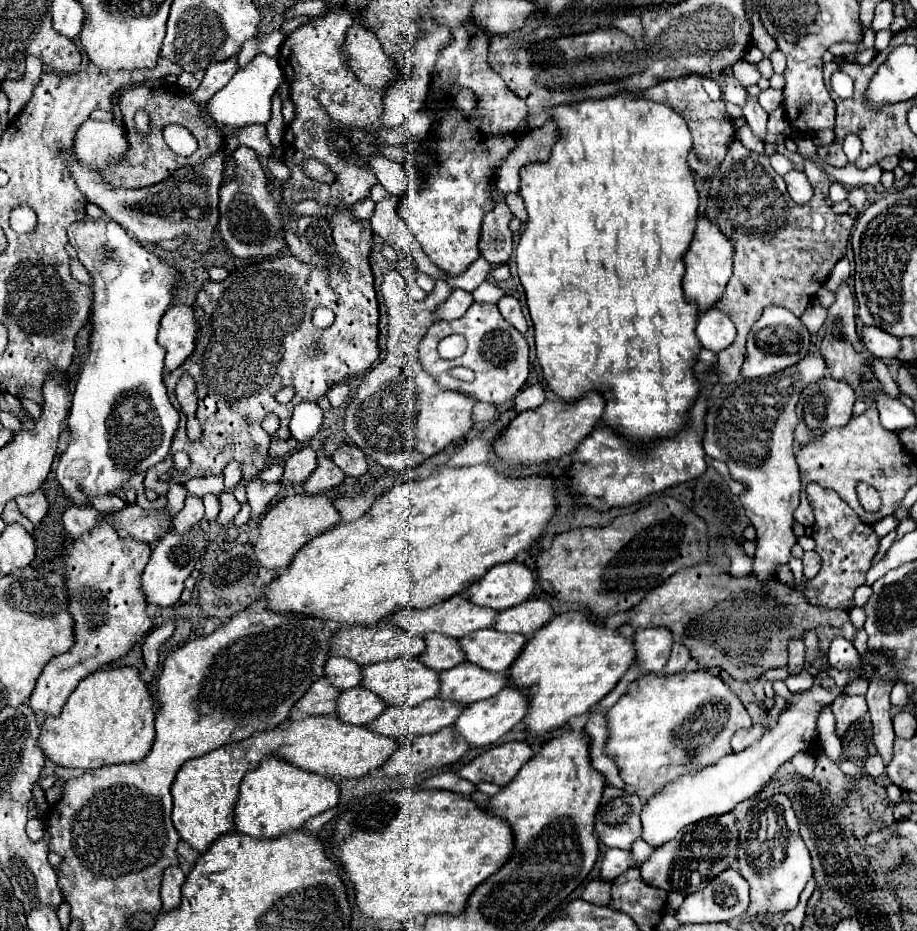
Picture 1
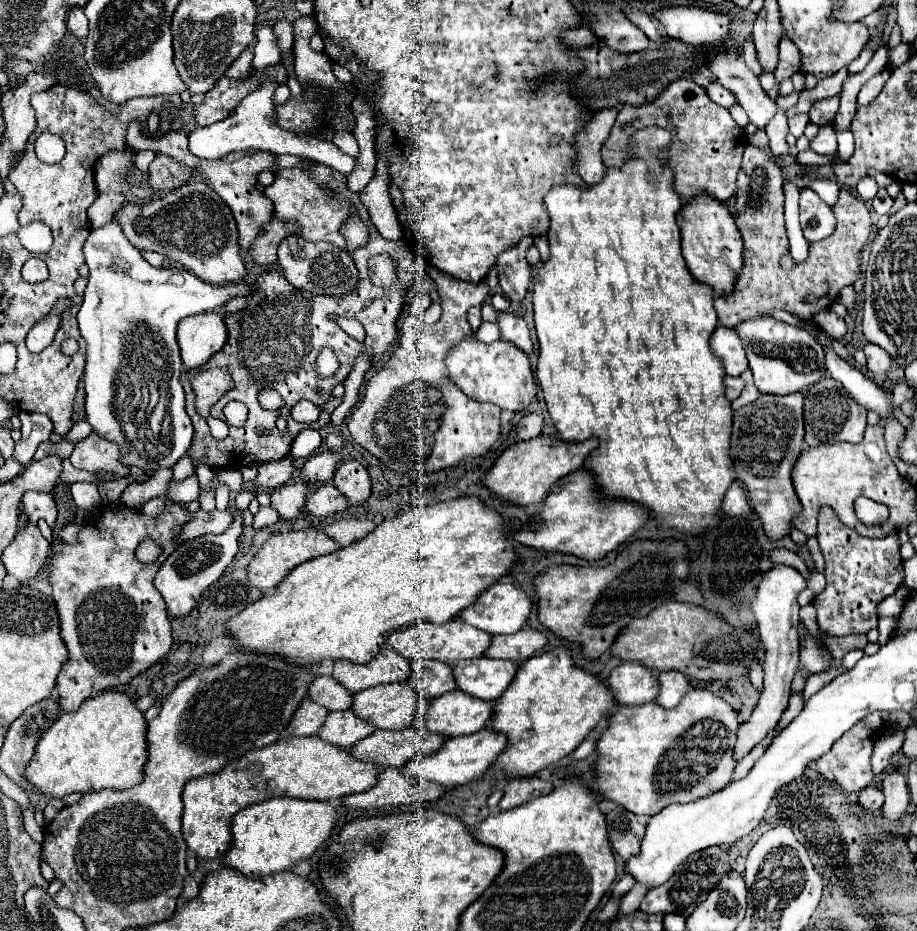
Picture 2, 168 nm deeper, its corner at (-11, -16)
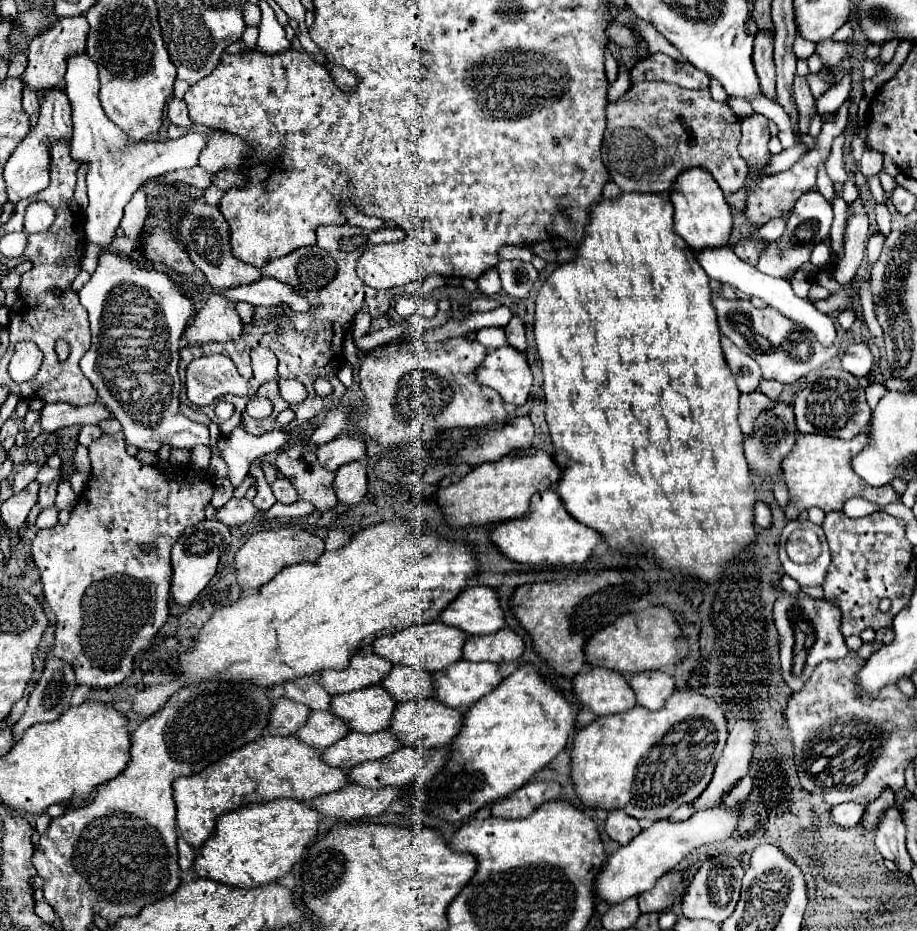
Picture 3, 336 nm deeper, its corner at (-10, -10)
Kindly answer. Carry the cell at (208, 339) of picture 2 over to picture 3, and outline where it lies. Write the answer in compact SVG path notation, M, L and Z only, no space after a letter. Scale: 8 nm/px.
M210 294L204 308L184 328L182 340L188 346L204 346L212 342L228 342L238 338L242 322L234 310L234 302L226 302L220 294Z

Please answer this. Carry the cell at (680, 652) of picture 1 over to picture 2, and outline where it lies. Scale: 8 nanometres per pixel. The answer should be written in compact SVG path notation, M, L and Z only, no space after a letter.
M661 672L657 676L657 684L659 684L659 696L657 696L657 704L661 704L663 708L675 708L681 698L687 694L687 690L691 688L687 678L681 672Z

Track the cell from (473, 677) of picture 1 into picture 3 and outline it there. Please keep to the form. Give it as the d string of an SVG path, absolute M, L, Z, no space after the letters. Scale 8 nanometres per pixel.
M436 698L408 700L408 702L400 702L396 706L396 712L390 722L390 730L396 732L396 736L402 740L404 746L416 746L418 750L426 748L426 746L442 748L442 746L450 746L454 742L454 738L458 736L458 730L462 728L462 720L464 720L464 710L450 708Z

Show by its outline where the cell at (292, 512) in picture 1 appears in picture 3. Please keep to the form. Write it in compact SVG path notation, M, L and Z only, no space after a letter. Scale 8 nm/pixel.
M280 528L280 530L266 530L266 532L256 532L248 538L248 542L236 552L234 556L234 566L238 572L238 584L248 590L248 588L260 588L268 584L282 568L290 564L300 564L300 562L314 562L324 554L324 540L300 530L300 528Z

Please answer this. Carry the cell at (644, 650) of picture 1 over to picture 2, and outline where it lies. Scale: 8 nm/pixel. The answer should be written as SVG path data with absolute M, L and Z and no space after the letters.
M621 662L603 680L619 706L647 704L659 694L655 674L639 662Z

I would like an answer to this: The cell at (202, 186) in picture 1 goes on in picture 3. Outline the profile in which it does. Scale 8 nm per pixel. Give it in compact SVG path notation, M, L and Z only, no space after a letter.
M198 198L190 200L186 210L182 210L180 218L176 220L174 234L176 234L176 240L190 254L190 260L198 266L198 270L202 270L202 274L206 276L206 280L212 288L222 290L222 288L230 288L230 286L240 286L240 284L246 284L246 282L254 282L254 278L262 276L258 268L238 260L232 254L230 226L228 226L226 218L222 216L220 208L210 206L206 200L198 200Z

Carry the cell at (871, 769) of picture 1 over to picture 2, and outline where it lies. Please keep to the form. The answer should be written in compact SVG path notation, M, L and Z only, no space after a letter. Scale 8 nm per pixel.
M869 786L869 788L865 788L865 790L859 792L857 804L859 804L863 810L867 810L867 812L875 812L875 810L879 810L879 808L883 806L883 792L881 792L879 788Z

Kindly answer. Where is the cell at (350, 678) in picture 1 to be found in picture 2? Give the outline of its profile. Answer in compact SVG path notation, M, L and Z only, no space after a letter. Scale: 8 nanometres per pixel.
M317 676L307 694L313 702L329 710L349 710L351 708L351 692L347 692L341 684L337 684L331 676Z

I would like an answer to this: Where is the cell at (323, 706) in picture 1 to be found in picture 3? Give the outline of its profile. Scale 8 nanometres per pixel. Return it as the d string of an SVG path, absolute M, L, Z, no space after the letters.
M280 698L274 704L274 710L270 714L270 724L268 732L278 734L278 736L290 736L296 734L308 720L310 708L302 706L300 702L292 702L288 698Z

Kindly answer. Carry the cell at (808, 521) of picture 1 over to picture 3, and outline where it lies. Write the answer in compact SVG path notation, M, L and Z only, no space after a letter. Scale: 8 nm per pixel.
M800 434L796 438L796 444L792 452L782 462L784 482L790 492L790 502L786 506L786 518L796 520L800 512L810 510L812 506L822 508L824 512L842 510L844 502L850 496L860 494L864 500L874 502L878 506L886 506L892 502L900 502L900 494L890 486L872 488L862 482L862 478L852 470L852 458L870 444L870 434L858 434L854 440L840 440L832 436L812 436L812 434Z

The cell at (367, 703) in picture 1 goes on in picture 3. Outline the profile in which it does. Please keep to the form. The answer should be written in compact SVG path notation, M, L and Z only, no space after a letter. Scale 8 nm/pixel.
M318 710L310 714L306 726L302 726L302 730L298 730L296 736L306 744L324 750L338 742L348 732L350 732L348 724L342 722L332 710Z

